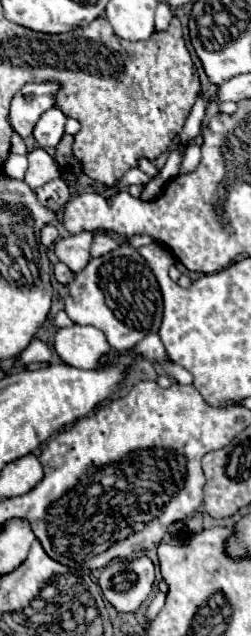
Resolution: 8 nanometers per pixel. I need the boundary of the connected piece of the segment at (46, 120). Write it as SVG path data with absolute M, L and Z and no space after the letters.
M57 106L47 110L39 118L39 122L35 124L35 130L33 130L33 136L39 142L39 146L55 148L61 142L61 136L65 132L65 122L67 122L67 116Z

